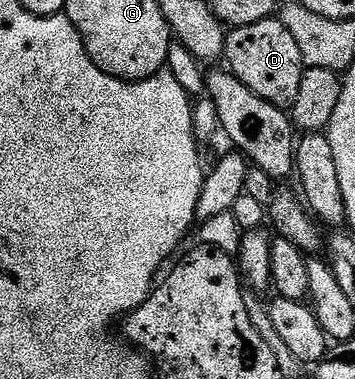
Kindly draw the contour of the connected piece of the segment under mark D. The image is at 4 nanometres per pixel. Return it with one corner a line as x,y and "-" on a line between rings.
281,19
231,27
226,38
224,64
236,79
252,90
252,94
260,94
264,102
272,102
272,106
283,110
293,109
296,94
300,94
304,65
300,46
296,46
296,38
288,34

